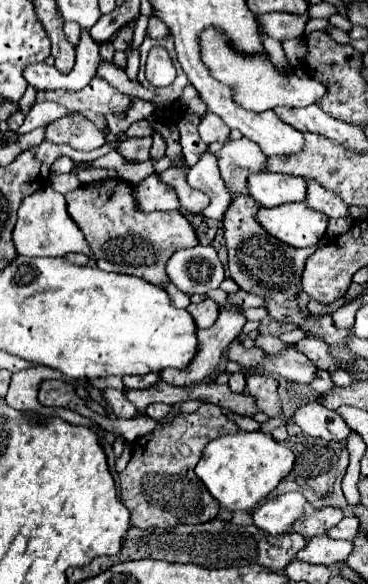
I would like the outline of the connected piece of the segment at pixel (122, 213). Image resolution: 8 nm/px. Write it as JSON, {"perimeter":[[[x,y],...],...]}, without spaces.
{"perimeter":[[[106,178],[92,184],[82,184],[66,194],[68,214],[84,232],[84,238],[94,252],[96,266],[104,272],[130,274],[148,280],[156,286],[170,284],[166,262],[176,250],[194,248],[198,236],[194,226],[180,210],[172,212],[140,212],[134,198],[134,186],[122,178]]]}

